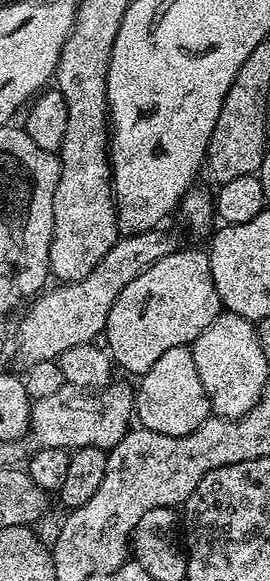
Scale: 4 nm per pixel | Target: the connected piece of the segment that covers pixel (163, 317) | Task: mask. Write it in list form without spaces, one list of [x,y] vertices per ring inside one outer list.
[[[187,248],[171,252],[161,262],[153,262],[121,294],[117,294],[117,302],[113,302],[113,310],[109,310],[107,331],[105,333],[105,347],[111,353],[111,359],[127,372],[142,374],[165,354],[165,350],[173,350],[173,346],[182,344],[190,346],[193,341],[217,318],[221,311],[219,295],[213,286],[211,277],[211,257],[206,251],[198,252],[195,248]]]

